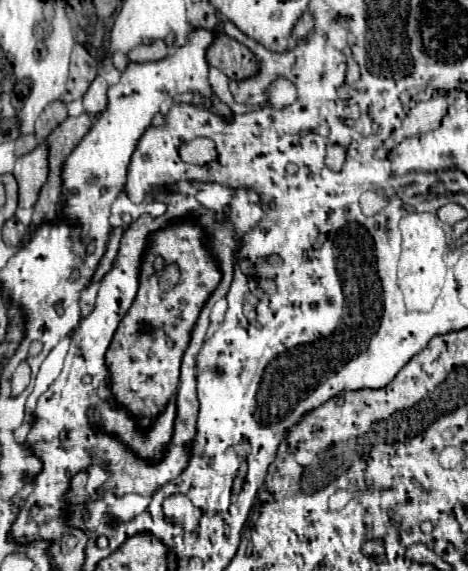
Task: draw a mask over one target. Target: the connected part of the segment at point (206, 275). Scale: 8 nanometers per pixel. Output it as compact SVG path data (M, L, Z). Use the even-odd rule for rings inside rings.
M179 223L151 235L151 247L141 265L139 293L119 323L119 329L107 349L105 361L111 373L111 391L117 405L127 407L143 427L147 427L167 405L179 385L181 357L189 345L191 329L199 317L207 297L219 285L221 273L215 259L205 249L205 237L193 223ZM163 259L163 267L177 263L181 277L173 291L161 291L159 269L155 261Z

